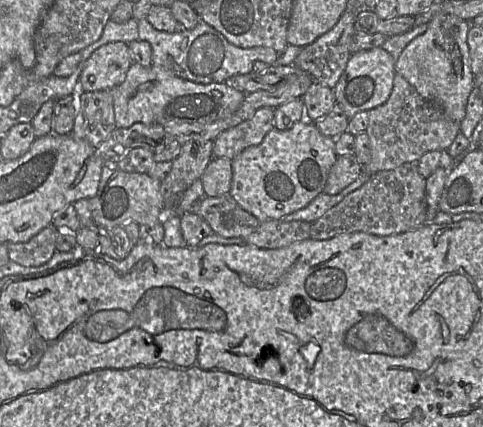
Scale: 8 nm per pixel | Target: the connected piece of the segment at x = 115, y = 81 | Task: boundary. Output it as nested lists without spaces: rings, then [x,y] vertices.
[[[127,43],[102,45],[86,61],[78,80],[78,92],[113,89],[125,80],[132,63]]]

